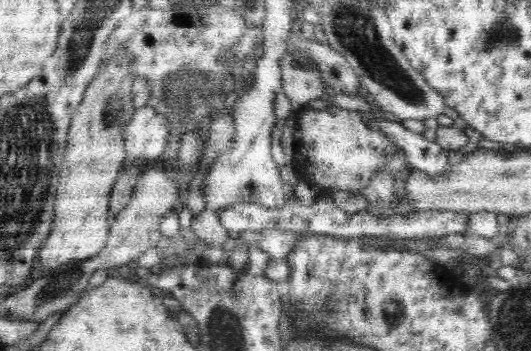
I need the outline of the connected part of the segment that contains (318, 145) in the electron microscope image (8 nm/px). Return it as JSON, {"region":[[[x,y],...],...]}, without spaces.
{"region":[[[328,106],[324,110],[316,110],[316,109],[308,109],[306,108],[300,114],[298,114],[298,140],[296,142],[296,153],[294,155],[294,170],[298,173],[298,179],[304,179],[306,183],[310,183],[310,186],[317,187],[320,191],[328,189],[331,191],[341,190],[348,191],[352,193],[359,194],[364,188],[370,185],[371,178],[374,177],[374,174],[378,173],[378,171],[382,171],[382,167],[386,165],[387,161],[392,159],[392,155],[394,155],[394,151],[396,151],[396,145],[388,139],[384,133],[378,131],[377,129],[370,129],[367,126],[367,121],[369,119],[380,118],[380,120],[386,120],[382,118],[379,113],[368,112],[369,114],[362,114],[360,111],[354,110],[346,110],[339,106]]]}

